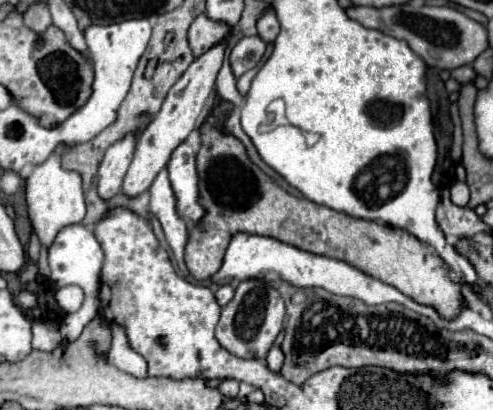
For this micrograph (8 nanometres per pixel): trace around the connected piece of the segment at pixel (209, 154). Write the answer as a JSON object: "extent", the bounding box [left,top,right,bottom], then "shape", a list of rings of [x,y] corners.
{"extent":[184,100,462,320],"shape":[[[220,100],[198,128],[202,142],[196,154],[196,168],[204,216],[188,230],[184,254],[186,266],[196,280],[208,280],[220,268],[230,236],[242,230],[250,234],[274,236],[296,248],[344,260],[358,270],[398,288],[420,304],[434,304],[440,316],[446,320],[452,320],[458,314],[462,302],[460,286],[448,278],[438,256],[432,256],[414,236],[406,234],[404,230],[358,220],[282,190],[272,178],[250,162],[244,144],[236,136],[222,132],[222,122],[230,114],[232,104]]]}

